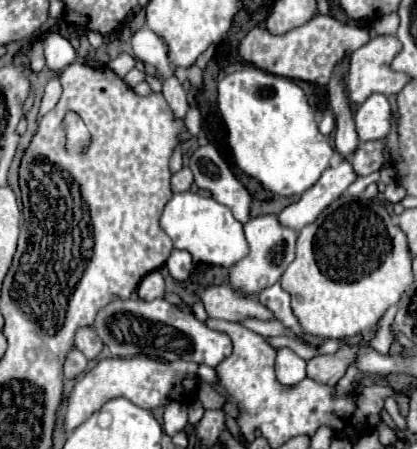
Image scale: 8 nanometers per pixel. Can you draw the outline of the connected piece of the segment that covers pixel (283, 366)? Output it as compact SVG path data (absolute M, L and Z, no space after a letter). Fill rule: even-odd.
M285 347L277 349L275 375L283 387L293 387L307 377L305 375L305 361L299 355L295 355L291 349L285 349Z

